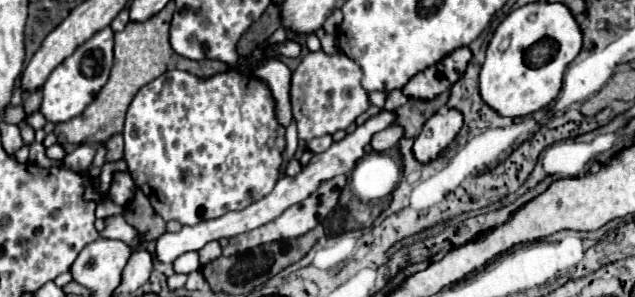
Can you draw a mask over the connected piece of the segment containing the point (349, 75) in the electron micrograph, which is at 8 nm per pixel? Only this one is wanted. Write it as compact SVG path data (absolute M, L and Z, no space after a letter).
M322 50L308 52L300 66L292 74L290 102L292 114L298 126L300 140L312 140L316 136L334 134L336 130L346 130L362 112L368 110L368 92L360 84L362 68L346 58L346 54L326 54Z

